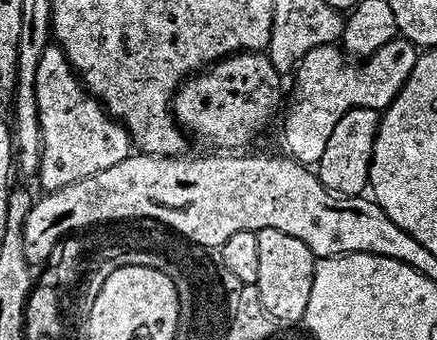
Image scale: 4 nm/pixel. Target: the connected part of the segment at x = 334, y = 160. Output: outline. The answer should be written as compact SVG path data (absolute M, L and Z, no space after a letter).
M355 107L339 119L338 125L334 125L322 157L314 165L315 173L326 190L335 195L364 195L369 190L368 178L380 116L381 112L374 109Z

